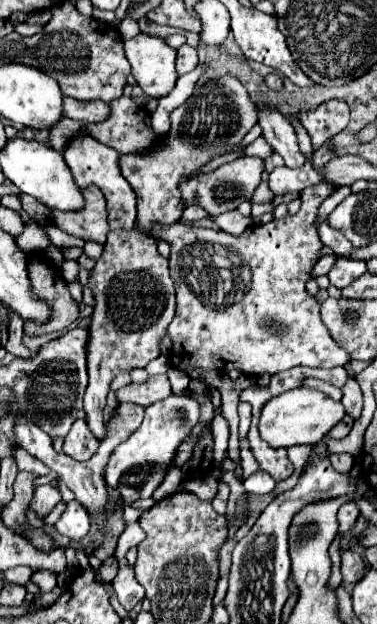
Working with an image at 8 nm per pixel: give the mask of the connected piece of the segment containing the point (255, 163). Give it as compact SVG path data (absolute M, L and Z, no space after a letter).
M238 157L232 163L224 163L212 173L190 177L184 183L180 183L180 193L184 197L186 205L200 205L208 215L216 217L220 213L236 209L242 201L248 201L256 187L262 181L264 173L264 161L258 157Z

